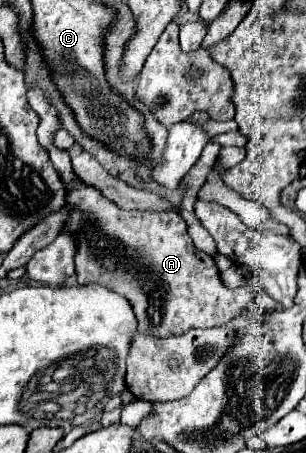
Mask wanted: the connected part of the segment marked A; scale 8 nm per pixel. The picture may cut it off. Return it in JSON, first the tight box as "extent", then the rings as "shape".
{"extent":[28,88,256,338],"shape":[[[40,88],[28,90],[28,104],[40,118],[40,126],[36,130],[38,142],[68,184],[66,202],[74,206],[74,214],[70,214],[66,228],[78,238],[78,284],[100,284],[124,296],[136,314],[138,330],[160,338],[184,334],[192,328],[224,326],[242,310],[256,308],[252,286],[246,284],[236,290],[228,290],[214,258],[194,248],[194,242],[186,232],[186,222],[176,212],[160,216],[126,212],[92,186],[80,182],[78,176],[72,174],[68,152],[54,146],[54,134],[62,128],[58,110],[48,102]]]}

